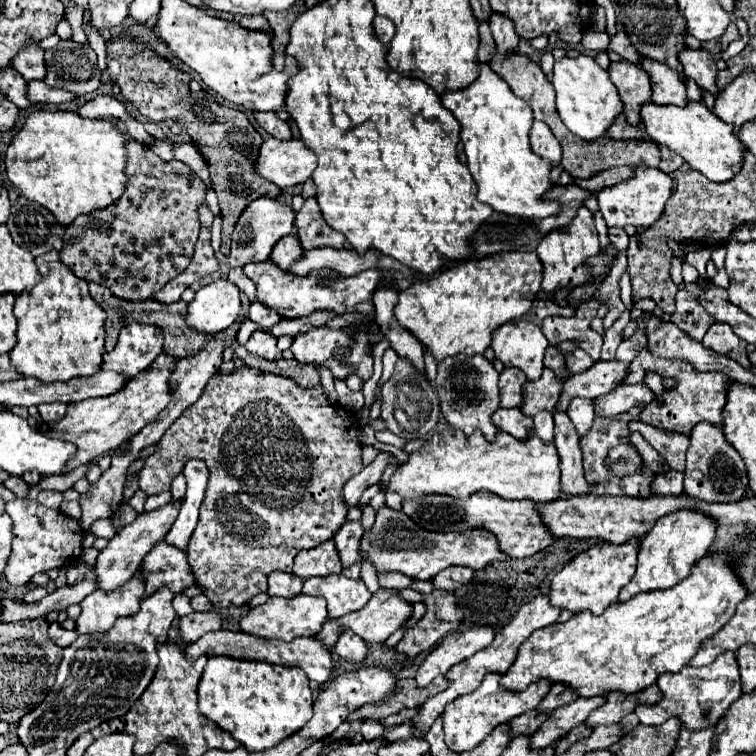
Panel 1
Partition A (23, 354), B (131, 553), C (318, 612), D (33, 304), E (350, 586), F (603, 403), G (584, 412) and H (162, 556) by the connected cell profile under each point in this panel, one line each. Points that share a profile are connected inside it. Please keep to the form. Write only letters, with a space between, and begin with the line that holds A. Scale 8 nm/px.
A D
B
C
E
F
G
H

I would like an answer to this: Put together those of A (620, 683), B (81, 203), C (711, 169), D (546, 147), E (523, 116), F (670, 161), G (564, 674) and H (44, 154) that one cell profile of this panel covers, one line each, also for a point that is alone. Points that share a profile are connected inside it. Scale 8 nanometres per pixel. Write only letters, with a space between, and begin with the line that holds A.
A G
B H
C
D
E
F

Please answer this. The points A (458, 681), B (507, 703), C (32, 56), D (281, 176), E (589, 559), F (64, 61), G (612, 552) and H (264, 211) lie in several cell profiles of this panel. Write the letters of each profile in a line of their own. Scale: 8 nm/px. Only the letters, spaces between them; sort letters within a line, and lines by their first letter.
A
B
C
D
E G
F
H

